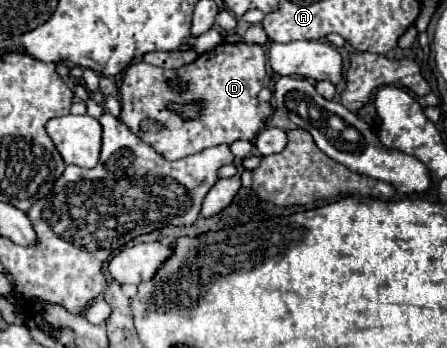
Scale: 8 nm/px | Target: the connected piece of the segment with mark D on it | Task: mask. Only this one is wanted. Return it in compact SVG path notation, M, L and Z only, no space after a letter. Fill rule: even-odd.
M222 42L216 50L198 56L192 64L172 70L134 62L128 66L120 86L122 122L166 160L180 160L218 144L232 144L234 140L252 140L262 130L264 118L272 114L272 106L258 100L264 66L266 54L262 46L244 42ZM170 80L176 80L180 86L170 86ZM192 100L204 102L198 120L182 120L166 108L168 102Z

